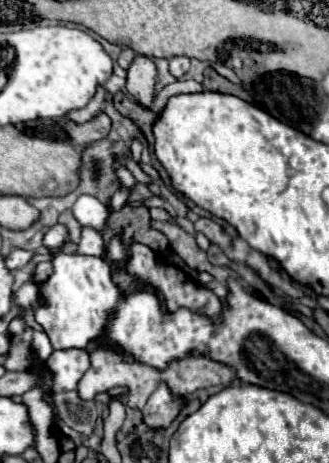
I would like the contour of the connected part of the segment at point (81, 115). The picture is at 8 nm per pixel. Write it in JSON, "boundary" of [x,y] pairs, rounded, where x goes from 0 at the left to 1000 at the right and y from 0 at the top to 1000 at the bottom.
{"boundary":[[[295,188],[295,201],[283,205],[283,218],[271,218],[271,227],[246,231],[246,235],[222,235],[204,244],[204,253],[228,266],[258,266],[271,257],[283,257],[301,240],[307,240],[307,222],[319,210],[319,188]]]}

